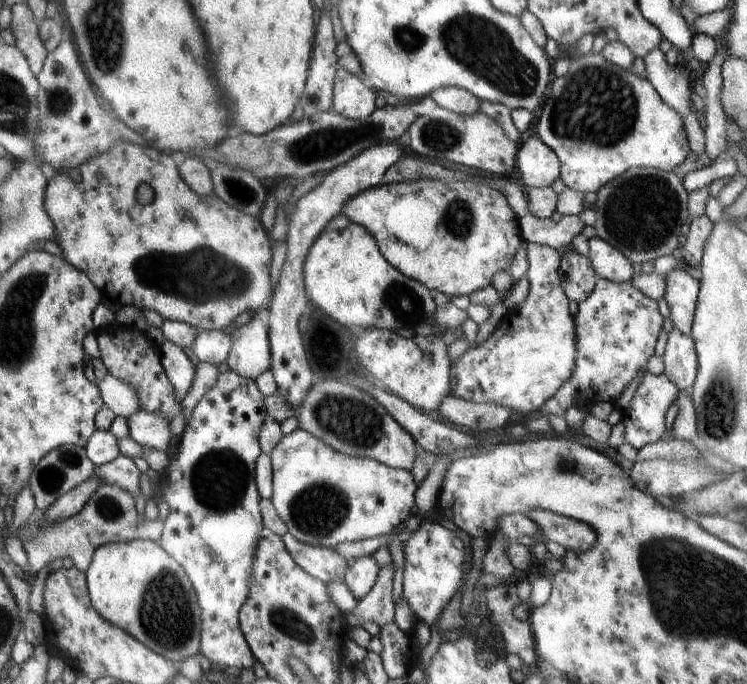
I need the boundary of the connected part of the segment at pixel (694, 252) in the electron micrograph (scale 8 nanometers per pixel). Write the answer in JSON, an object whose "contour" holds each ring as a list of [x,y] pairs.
{"contour":[[[705,214],[691,218],[680,244],[678,257],[692,268],[699,268],[703,259],[703,248],[712,229],[713,222]]]}

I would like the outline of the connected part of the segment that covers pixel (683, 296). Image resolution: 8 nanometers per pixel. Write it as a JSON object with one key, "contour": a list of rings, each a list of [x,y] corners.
{"contour":[[[673,268],[664,276],[666,288],[663,297],[670,308],[670,320],[673,322],[674,327],[690,337],[700,284],[681,268]]]}

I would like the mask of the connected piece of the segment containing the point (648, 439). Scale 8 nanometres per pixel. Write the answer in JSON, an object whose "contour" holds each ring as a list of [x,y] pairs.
{"contour":[[[646,370],[642,376],[642,382],[638,384],[634,392],[630,406],[621,411],[622,422],[625,426],[626,443],[634,446],[638,451],[648,443],[660,443],[660,438],[664,436],[665,431],[664,418],[666,411],[672,403],[676,402],[678,394],[677,386],[670,382],[664,373],[654,375]]]}

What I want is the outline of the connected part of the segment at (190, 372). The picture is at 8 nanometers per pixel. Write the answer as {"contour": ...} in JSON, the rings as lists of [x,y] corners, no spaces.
{"contour":[[[166,340],[159,347],[159,355],[164,372],[170,379],[175,395],[181,402],[192,386],[196,363],[193,363],[188,354],[177,344]]]}

